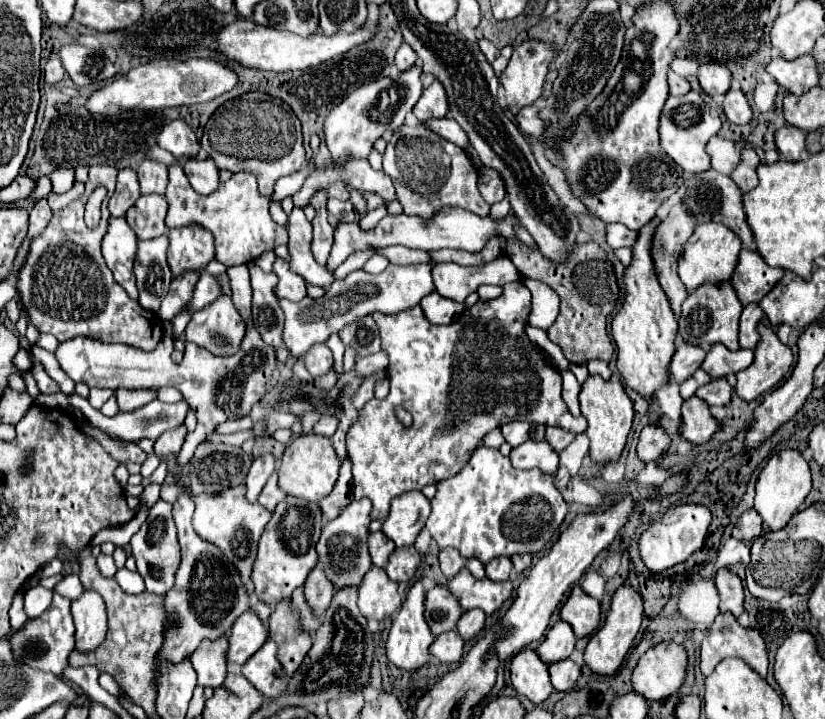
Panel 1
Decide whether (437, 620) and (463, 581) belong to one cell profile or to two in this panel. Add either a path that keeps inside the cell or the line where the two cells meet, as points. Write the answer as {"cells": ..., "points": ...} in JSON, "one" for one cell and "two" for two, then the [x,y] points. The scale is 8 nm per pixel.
{"cells":"two","points":[[447,586],[447,589],[458,599],[464,611]]}

